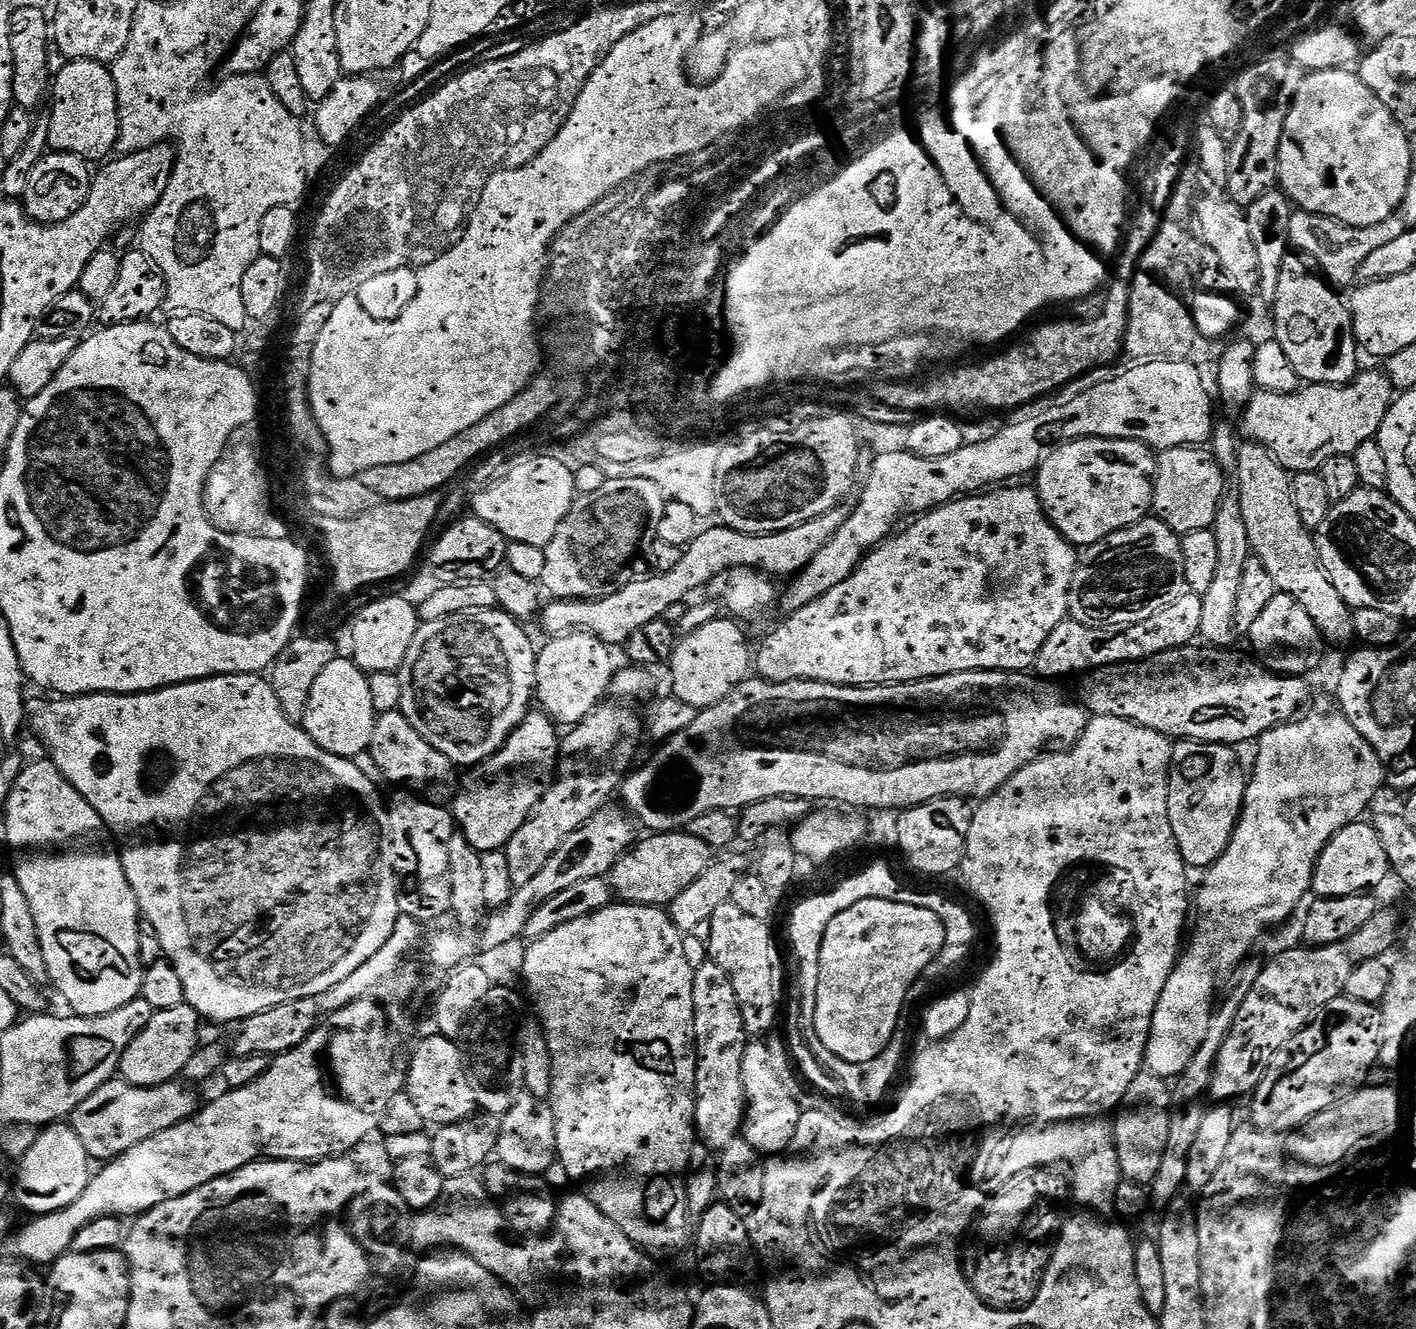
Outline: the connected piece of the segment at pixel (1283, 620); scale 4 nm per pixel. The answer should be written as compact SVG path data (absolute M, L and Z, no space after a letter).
M1278 594L1270 598L1266 610L1254 622L1254 626L1246 633L1247 639L1252 639L1252 648L1262 655L1268 656L1266 664L1277 674L1308 674L1320 656L1322 641L1314 622L1310 622L1310 614L1294 602L1294 598Z

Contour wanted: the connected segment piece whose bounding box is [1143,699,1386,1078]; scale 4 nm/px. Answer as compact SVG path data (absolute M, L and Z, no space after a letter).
M1331 699L1328 700L1320 700L1316 705L1313 703L1299 718L1286 724L1279 724L1277 728L1272 728L1255 741L1258 746L1258 758L1254 762L1254 770L1250 773L1250 779L1244 785L1244 809L1240 812L1236 829L1226 846L1226 850L1212 863L1211 868L1207 869L1205 876L1208 877L1205 878L1204 885L1197 892L1195 889L1194 920L1196 916L1196 933L1193 934L1192 941L1190 941L1190 936L1186 950L1181 951L1176 964L1172 967L1172 973L1166 978L1166 984L1162 988L1161 996L1158 998L1156 1009L1153 1012L1152 1025L1149 1028L1148 1041L1145 1044L1143 1067L1156 1076L1175 1078L1178 1074L1182 1074L1182 1070L1186 1070L1186 1066L1190 1066L1190 1058L1194 1058L1194 1050L1198 1050L1198 1046L1202 1046L1202 1038L1206 1038L1206 1030L1210 1026L1214 1001L1217 999L1216 983L1219 982L1220 975L1223 972L1225 974L1231 973L1239 968L1245 960L1249 959L1251 952L1248 951L1255 946L1256 939L1267 928L1282 923L1295 910L1296 903L1304 895L1309 895L1312 886L1312 872L1320 858L1320 851L1330 842L1330 838L1334 838L1334 834L1338 834L1346 826L1357 823L1363 817L1360 815L1367 810L1368 803L1379 794L1380 787L1382 789L1385 787L1386 769L1384 763L1378 758L1378 754L1372 749L1370 742L1366 742L1366 738L1362 738L1362 734L1358 734L1358 730L1354 730L1354 726L1350 726L1350 722L1339 707Z

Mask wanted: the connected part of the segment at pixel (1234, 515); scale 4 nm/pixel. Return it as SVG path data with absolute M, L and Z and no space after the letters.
M1225 491L1211 530L1214 534L1214 542L1218 542L1218 567L1211 586L1202 596L1202 626L1199 639L1205 645L1228 650L1238 639L1234 610L1238 606L1238 593L1242 583L1242 574L1246 571L1246 562L1252 557L1250 534L1246 534L1246 521L1242 519L1242 504L1235 491Z

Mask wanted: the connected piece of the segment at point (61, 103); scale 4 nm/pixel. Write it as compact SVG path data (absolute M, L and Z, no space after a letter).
M69 60L63 66L65 68L55 73L50 84L49 149L81 156L85 162L107 161L116 152L120 129L118 94L112 69L93 60Z

